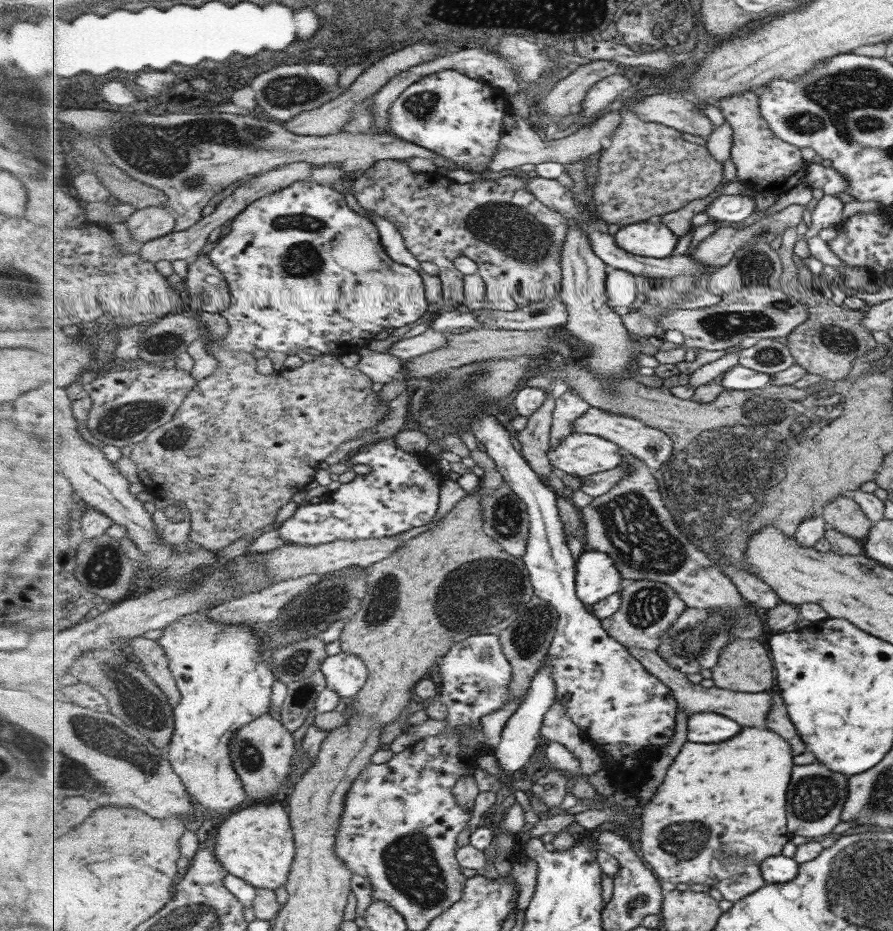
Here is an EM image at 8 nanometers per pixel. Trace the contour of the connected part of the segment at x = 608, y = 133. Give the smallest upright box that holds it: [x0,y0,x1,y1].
[487,110,622,172]

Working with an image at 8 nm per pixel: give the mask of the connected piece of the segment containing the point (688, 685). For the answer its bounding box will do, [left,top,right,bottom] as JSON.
[627,646,774,728]

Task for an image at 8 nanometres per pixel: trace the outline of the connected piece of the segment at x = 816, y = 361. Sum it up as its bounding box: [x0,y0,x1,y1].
[776,226,876,380]

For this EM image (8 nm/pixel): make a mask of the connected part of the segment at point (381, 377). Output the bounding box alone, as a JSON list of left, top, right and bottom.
[355,346,403,386]

